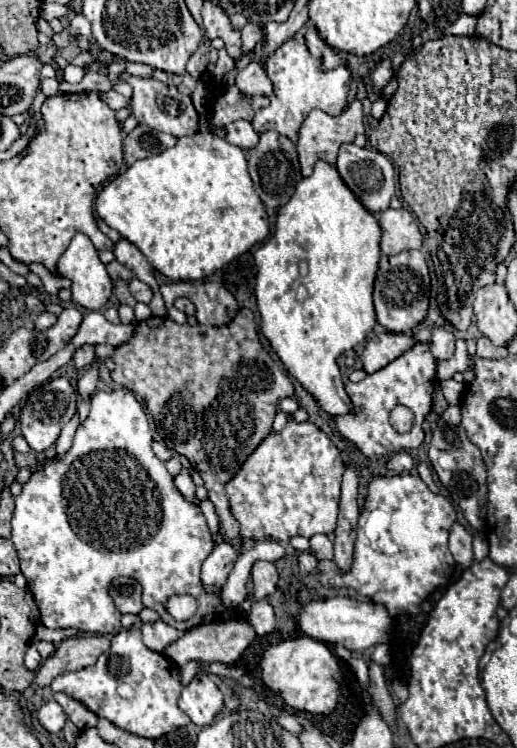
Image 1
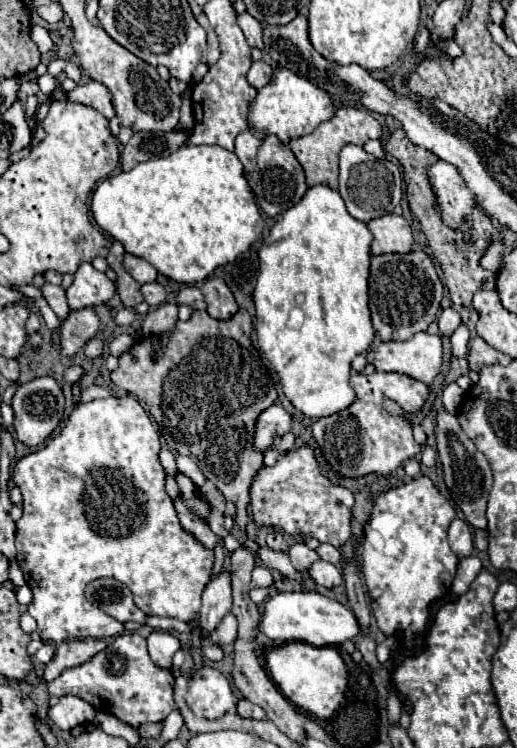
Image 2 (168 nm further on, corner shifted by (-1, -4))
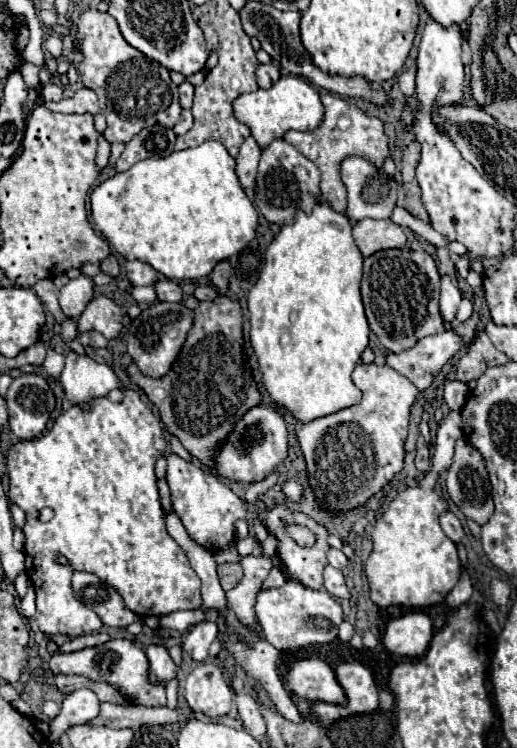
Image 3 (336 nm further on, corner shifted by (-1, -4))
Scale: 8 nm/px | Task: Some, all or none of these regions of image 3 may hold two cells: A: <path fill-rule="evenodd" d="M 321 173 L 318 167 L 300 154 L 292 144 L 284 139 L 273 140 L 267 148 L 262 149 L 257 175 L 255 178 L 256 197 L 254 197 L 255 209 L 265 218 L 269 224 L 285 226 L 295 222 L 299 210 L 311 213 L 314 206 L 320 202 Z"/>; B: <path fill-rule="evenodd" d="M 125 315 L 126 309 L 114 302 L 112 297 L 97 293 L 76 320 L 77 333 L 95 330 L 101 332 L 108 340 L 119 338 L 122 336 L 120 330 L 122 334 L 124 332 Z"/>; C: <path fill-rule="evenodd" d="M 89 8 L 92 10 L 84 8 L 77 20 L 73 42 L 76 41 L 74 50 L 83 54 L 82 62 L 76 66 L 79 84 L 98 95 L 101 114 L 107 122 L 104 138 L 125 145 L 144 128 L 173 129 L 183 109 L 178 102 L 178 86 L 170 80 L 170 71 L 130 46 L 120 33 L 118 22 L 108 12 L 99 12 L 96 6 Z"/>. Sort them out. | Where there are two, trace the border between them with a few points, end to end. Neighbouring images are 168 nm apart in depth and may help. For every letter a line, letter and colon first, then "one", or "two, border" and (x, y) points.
A: one
B: one
C: one

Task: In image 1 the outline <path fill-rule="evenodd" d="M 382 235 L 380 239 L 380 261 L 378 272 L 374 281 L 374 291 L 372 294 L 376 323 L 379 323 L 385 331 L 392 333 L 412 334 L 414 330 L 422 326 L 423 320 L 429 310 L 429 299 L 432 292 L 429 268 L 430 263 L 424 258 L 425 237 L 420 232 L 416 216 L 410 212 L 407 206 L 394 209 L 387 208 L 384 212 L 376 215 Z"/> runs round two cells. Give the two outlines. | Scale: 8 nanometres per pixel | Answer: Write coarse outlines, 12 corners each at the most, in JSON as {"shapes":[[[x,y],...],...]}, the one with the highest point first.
{"shapes":[[[407,206],[376,218],[380,252],[424,248],[416,216]],[[423,249],[380,255],[376,323],[412,334],[432,292]]]}

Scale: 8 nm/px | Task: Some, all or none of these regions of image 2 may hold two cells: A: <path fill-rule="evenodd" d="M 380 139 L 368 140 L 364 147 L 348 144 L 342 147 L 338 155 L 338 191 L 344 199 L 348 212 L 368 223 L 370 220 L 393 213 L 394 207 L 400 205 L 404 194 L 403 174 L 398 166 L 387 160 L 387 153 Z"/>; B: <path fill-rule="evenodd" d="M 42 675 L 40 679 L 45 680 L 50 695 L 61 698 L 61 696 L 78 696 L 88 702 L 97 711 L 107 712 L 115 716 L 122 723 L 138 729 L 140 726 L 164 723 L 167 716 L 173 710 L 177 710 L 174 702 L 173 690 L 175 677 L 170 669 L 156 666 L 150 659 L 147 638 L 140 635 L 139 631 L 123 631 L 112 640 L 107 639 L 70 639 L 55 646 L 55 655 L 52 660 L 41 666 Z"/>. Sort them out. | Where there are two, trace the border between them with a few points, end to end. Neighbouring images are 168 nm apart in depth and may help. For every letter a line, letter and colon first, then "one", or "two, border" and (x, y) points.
A: two, border (364, 147), (366, 151), (375, 157), (385, 158)
B: two, border (110, 640), (104, 649), (98, 651), (84, 663), (67, 667), (47, 683)

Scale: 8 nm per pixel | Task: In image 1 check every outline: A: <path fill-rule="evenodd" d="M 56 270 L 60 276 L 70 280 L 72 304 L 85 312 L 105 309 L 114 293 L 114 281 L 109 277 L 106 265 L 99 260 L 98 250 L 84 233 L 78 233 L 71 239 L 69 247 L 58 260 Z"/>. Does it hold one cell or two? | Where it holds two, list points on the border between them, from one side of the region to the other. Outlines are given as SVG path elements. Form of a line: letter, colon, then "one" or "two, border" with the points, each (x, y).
A: one

